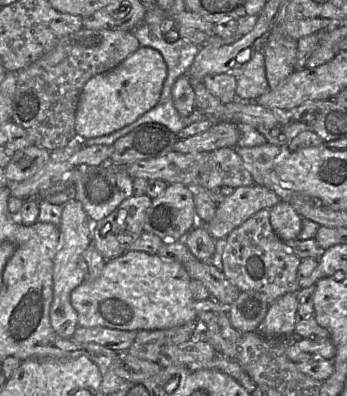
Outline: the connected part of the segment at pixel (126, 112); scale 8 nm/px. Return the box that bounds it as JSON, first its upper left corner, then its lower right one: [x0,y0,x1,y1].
[76,47,167,138]

